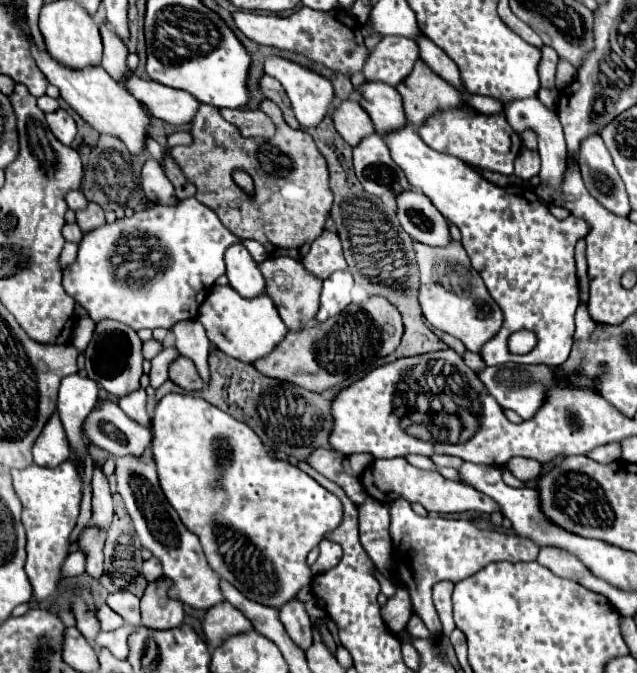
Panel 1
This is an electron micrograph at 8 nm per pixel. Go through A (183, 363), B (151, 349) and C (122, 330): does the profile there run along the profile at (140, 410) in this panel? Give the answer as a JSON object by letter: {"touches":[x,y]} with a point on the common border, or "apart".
{"A":"apart","B":"apart","C":{"touches":[130,393]}}

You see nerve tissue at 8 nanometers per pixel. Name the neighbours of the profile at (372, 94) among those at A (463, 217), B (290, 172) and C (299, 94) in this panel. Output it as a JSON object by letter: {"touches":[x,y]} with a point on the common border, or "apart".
{"A":{"touches":[396,129]},"B":"apart","C":"apart"}

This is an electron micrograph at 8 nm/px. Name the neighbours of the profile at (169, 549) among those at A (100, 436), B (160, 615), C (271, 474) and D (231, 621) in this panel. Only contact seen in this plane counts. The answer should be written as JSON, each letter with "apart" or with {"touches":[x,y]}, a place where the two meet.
{"A":{"touches":[128,453]},"B":{"touches":[168,591]},"C":{"touches":[180,519]},"D":{"touches":[216,604]}}

